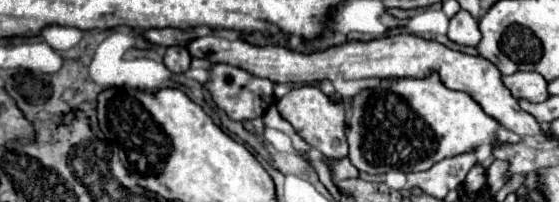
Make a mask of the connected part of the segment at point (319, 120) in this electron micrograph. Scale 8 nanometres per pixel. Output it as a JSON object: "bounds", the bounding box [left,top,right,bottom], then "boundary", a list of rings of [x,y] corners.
{"bounds":[277,85,347,159],"boundary":[[[317,85],[293,87],[285,97],[277,101],[277,109],[283,119],[287,119],[293,129],[315,149],[319,149],[325,157],[341,159],[347,157],[347,139],[343,133],[345,127],[345,103],[331,101]]]}

